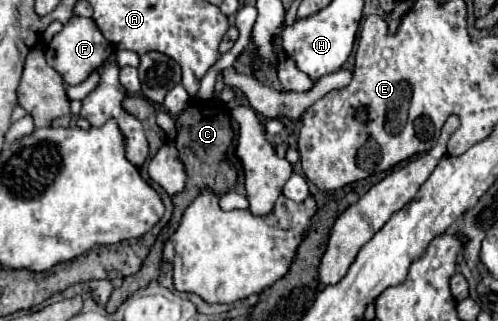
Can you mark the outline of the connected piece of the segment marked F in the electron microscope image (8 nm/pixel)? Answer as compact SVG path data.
M74 16L74 18L62 28L62 32L58 32L58 34L50 40L44 56L46 56L46 62L62 76L64 84L72 86L72 84L84 82L94 70L98 70L98 68L102 66L102 62L110 56L112 50L114 50L112 44L102 36L102 32L98 30L98 26L96 26L96 22L94 22L92 18Z

